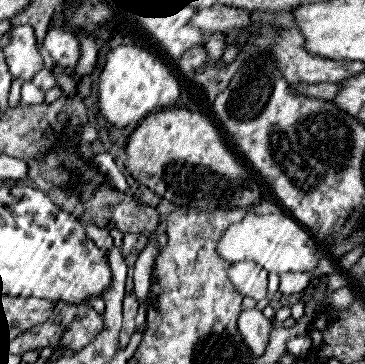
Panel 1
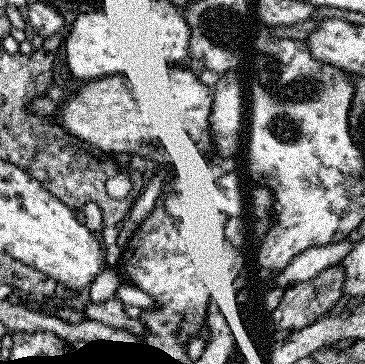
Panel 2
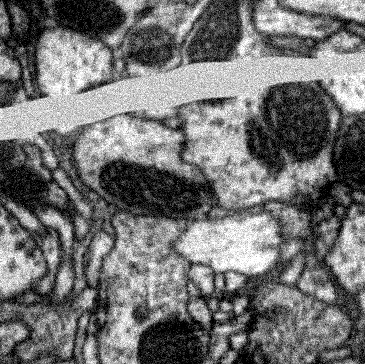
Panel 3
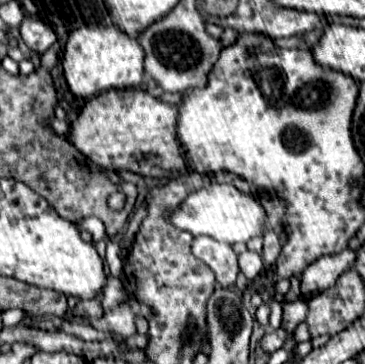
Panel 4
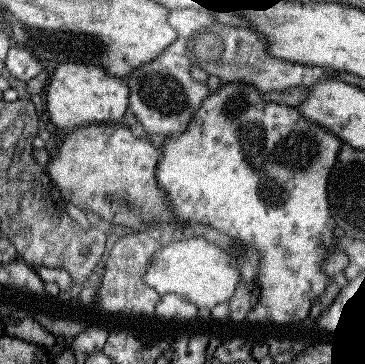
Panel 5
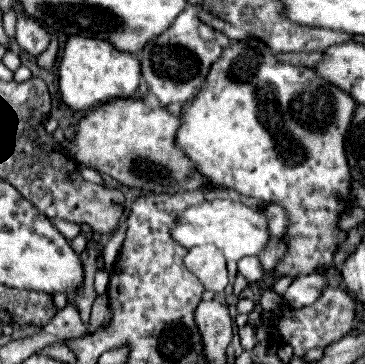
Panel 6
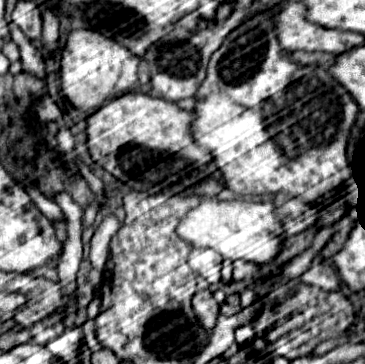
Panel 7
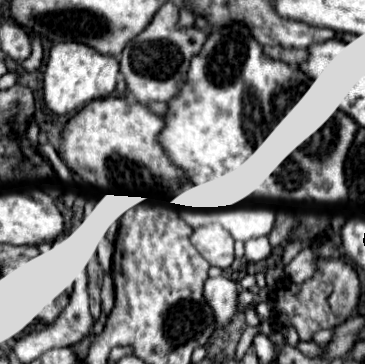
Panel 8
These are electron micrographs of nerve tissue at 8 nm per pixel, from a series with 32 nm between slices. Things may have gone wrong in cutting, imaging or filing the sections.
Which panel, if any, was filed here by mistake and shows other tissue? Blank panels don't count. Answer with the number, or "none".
none

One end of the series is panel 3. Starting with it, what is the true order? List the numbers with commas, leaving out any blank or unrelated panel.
3, 7, 1, 8, 6, 5, 4, 2

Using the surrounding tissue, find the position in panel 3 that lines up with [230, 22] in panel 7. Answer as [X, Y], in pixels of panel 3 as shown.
[200, 6]

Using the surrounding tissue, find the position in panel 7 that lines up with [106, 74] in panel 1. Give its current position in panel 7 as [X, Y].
[67, 54]

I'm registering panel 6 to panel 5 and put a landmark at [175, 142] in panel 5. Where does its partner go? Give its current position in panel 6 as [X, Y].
[189, 107]

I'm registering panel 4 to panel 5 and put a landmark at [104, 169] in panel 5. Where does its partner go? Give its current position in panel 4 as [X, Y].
[128, 132]

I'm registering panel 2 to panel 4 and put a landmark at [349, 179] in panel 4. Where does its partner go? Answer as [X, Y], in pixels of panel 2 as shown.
[351, 172]

